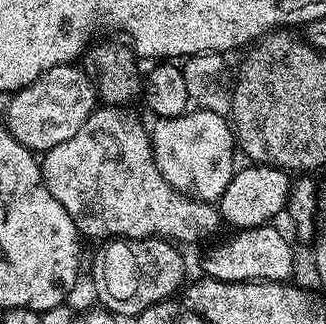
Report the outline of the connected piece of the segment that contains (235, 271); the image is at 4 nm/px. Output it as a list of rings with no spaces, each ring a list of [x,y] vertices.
[[[270,224],[258,228],[240,228],[233,233],[231,240],[211,243],[202,256],[203,277],[224,282],[247,283],[251,280],[289,281],[294,272],[294,252],[290,244]]]

